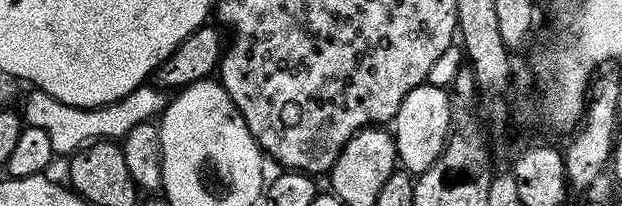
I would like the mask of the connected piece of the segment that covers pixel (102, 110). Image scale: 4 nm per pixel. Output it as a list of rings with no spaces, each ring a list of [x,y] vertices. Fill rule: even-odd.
[[[153,84],[137,86],[128,96],[116,100],[107,106],[73,106],[56,100],[56,96],[48,96],[48,92],[31,89],[26,98],[24,109],[25,125],[41,128],[48,140],[52,140],[55,155],[73,155],[74,151],[81,150],[83,145],[91,140],[121,140],[136,124],[157,119],[161,115],[167,101],[167,95]]]

